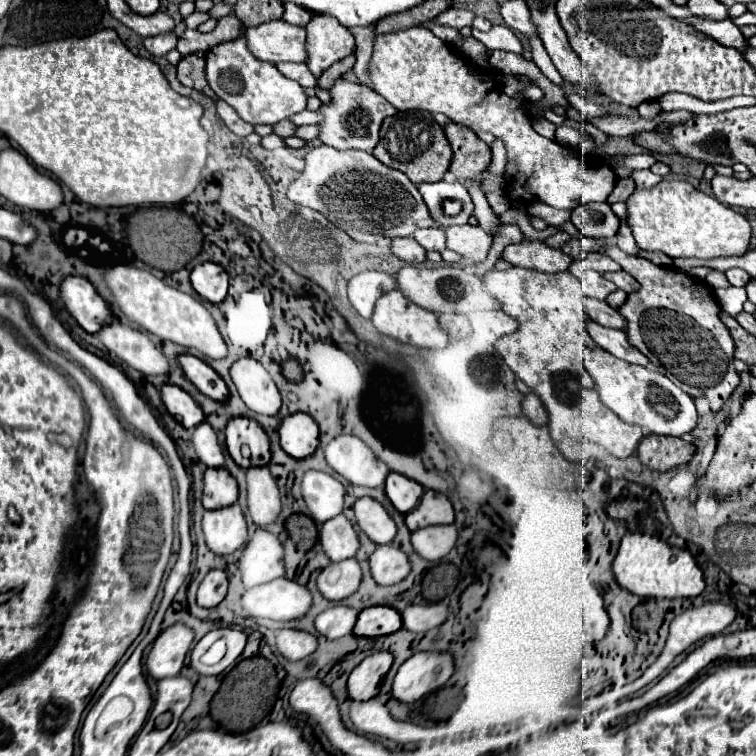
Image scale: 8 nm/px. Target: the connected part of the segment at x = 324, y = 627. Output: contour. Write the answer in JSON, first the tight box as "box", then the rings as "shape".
{"box":[315,604,359,640],"shape":[[[337,604],[337,606],[321,612],[315,618],[315,628],[325,638],[339,640],[339,638],[343,638],[343,636],[353,632],[353,624],[357,622],[357,616],[359,616],[359,612],[355,608]]]}

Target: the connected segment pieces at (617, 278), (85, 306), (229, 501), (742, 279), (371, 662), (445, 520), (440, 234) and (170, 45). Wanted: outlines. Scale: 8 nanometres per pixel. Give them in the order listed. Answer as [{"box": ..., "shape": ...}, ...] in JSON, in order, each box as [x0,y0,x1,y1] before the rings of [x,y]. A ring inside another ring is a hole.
[{"box":[605,270,639,294],"shape":[[[619,270],[619,272],[607,272],[605,278],[607,278],[609,282],[613,282],[619,290],[625,290],[627,294],[631,294],[631,292],[635,292],[635,290],[639,288],[639,282],[637,282],[631,274],[627,274],[627,272],[623,272],[623,270]]]},{"box":[61,276,113,334],"shape":[[[67,276],[61,284],[61,300],[71,316],[89,334],[99,332],[105,324],[113,322],[109,304],[99,296],[95,286],[83,276]]]},{"box":[203,468,239,510],"shape":[[[207,468],[205,470],[205,490],[203,506],[207,510],[219,510],[233,506],[239,498],[237,480],[225,468]]]},{"box":[725,268,749,286],"shape":[[[731,268],[731,270],[725,272],[725,276],[727,276],[731,286],[745,286],[749,282],[749,274],[741,268]]]},{"box":[349,652,393,702],"shape":[[[377,652],[373,656],[367,656],[349,676],[349,698],[357,702],[371,700],[379,694],[381,680],[389,672],[393,664],[393,656],[389,652]]]},{"box":[405,490,455,532],"shape":[[[425,490],[419,506],[413,512],[405,514],[405,522],[411,532],[425,526],[453,524],[453,520],[455,520],[455,514],[453,514],[451,502],[447,500],[447,496],[435,490]]]},{"box":[413,228,445,250],"shape":[[[423,228],[413,234],[413,238],[425,248],[425,250],[445,250],[445,232],[441,228]]]},{"box":[143,32,177,56],"shape":[[[165,32],[163,36],[149,36],[143,38],[143,46],[153,56],[165,56],[169,50],[173,50],[177,44],[177,36],[173,32]]]}]

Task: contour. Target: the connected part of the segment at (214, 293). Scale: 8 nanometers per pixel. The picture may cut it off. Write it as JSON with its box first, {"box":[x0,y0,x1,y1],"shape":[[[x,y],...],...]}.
{"box":[191,262,229,304],"shape":[[[215,262],[199,264],[191,272],[191,284],[195,292],[213,304],[221,302],[227,296],[227,282],[229,282],[229,276],[225,268],[221,268]]]}

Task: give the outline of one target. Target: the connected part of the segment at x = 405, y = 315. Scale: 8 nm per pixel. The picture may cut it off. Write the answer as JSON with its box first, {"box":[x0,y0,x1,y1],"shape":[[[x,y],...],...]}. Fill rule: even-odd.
{"box":[373,290,447,348],"shape":[[[391,290],[385,296],[381,296],[375,304],[375,312],[373,312],[373,324],[379,332],[411,344],[411,346],[419,346],[419,348],[445,348],[447,346],[447,332],[439,326],[437,314],[429,312],[417,304],[413,304],[409,298],[403,296],[401,290]]]}

